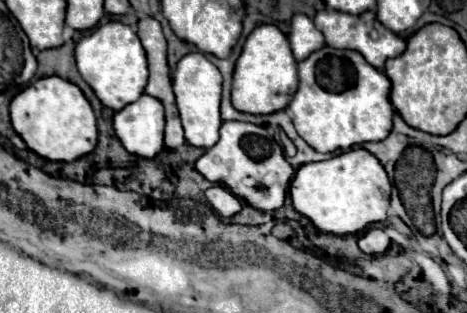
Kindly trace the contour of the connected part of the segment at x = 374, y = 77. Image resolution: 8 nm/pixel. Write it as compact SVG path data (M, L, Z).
M323 46L297 64L299 88L289 102L299 136L317 152L349 150L355 144L385 140L391 132L393 106L389 102L391 80L373 68L359 52Z

